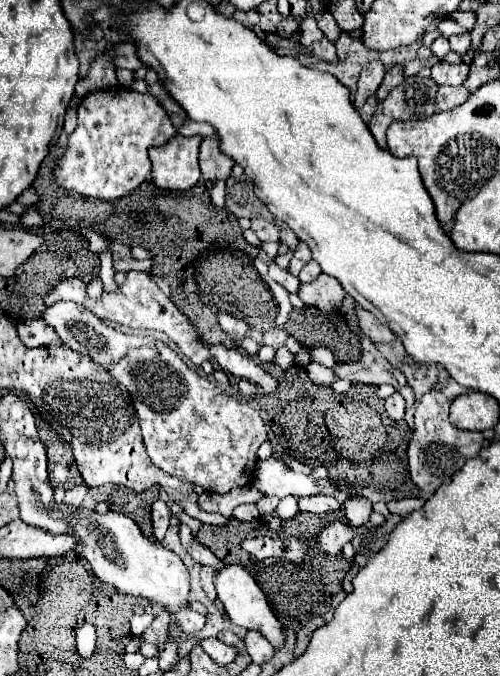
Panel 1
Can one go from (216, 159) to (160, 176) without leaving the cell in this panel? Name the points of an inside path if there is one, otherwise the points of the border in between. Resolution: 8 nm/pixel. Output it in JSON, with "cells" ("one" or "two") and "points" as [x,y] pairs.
{"cells":"two","points":[[201,179],[201,170],[199,165],[199,147],[202,143],[203,138]]}

